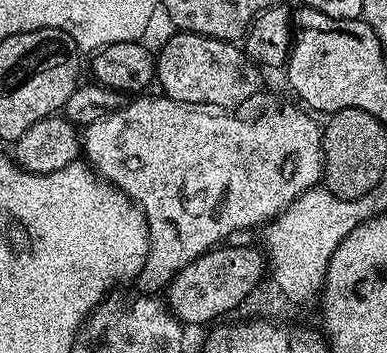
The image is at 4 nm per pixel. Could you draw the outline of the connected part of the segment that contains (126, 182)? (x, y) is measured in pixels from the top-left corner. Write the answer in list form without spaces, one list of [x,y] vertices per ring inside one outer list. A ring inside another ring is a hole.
[[[138,95],[133,99],[127,100],[125,104],[123,104],[122,108],[117,109],[112,115],[108,115],[104,119],[96,119],[96,123],[92,123],[91,125],[85,126],[84,132],[80,137],[80,149],[84,154],[85,160],[88,162],[91,169],[94,170],[95,173],[98,174],[99,178],[104,181],[109,181],[111,185],[114,186],[115,189],[118,189],[124,195],[128,195],[130,200],[134,201],[138,204],[139,209],[141,209],[143,215],[146,216],[146,226],[148,227],[148,231],[150,232],[150,253],[146,257],[146,262],[144,263],[144,267],[137,275],[136,285],[139,285],[139,290],[142,290],[145,294],[152,295],[157,291],[163,290],[166,285],[169,284],[171,277],[174,274],[178,273],[179,270],[183,269],[188,263],[192,263],[197,259],[200,255],[204,255],[208,250],[213,249],[225,242],[227,239],[233,238],[230,237],[233,233],[238,233],[241,229],[254,229],[257,230],[259,227],[265,226],[267,223],[274,220],[275,217],[278,216],[279,213],[284,212],[284,210],[289,207],[292,202],[296,198],[298,198],[301,193],[304,191],[308,191],[309,189],[315,188],[323,180],[322,175],[322,130],[323,126],[321,124],[317,125],[316,122],[313,121],[311,114],[307,112],[305,108],[299,107],[297,104],[294,105],[270,105],[267,107],[263,113],[258,113],[255,117],[237,117],[237,112],[234,111],[211,111],[206,107],[195,107],[192,105],[187,105],[180,101],[174,101],[171,97],[167,97],[165,95],[157,95],[158,97],[146,97],[150,95]]]

